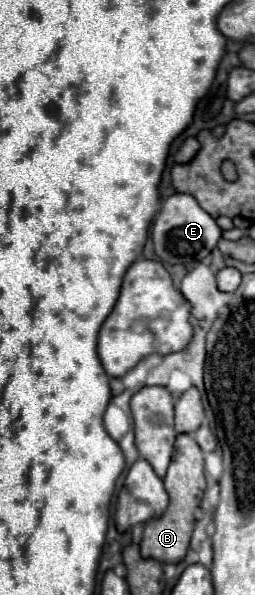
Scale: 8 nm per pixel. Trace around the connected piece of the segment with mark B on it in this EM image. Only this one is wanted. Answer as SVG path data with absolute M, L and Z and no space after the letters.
M180 434L176 438L174 456L172 456L172 464L168 468L168 474L164 478L164 486L170 496L170 506L160 518L150 520L144 526L144 538L140 544L140 552L144 558L154 558L164 564L178 564L186 556L190 536L194 530L194 508L198 508L202 494L204 494L204 488L206 488L204 454L190 434Z

